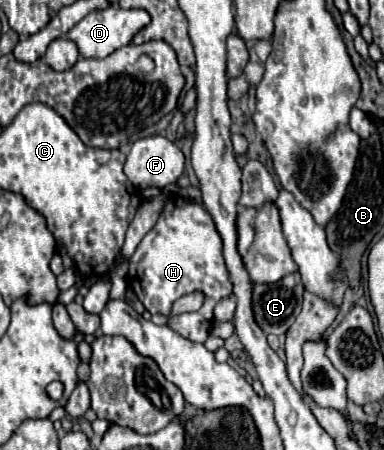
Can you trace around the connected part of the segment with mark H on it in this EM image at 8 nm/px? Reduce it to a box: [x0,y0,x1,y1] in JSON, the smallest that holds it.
[126,195,232,343]

